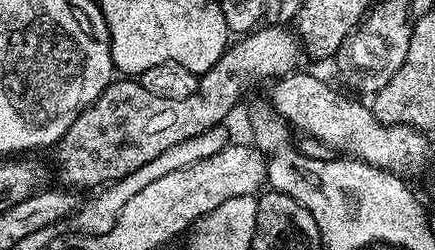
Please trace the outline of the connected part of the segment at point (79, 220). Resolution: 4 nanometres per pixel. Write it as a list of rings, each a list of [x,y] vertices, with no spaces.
[[[224,127],[202,131],[201,134],[194,135],[193,138],[185,139],[180,143],[175,143],[174,147],[169,147],[166,151],[162,151],[156,159],[152,159],[142,167],[138,167],[132,174],[126,175],[119,181],[113,181],[107,187],[101,188],[96,194],[97,197],[93,201],[88,201],[79,206],[74,214],[74,222],[81,234],[86,233],[105,233],[110,231],[110,227],[114,227],[116,217],[122,211],[130,199],[134,199],[134,195],[138,195],[138,191],[142,191],[142,187],[146,187],[149,183],[154,183],[154,179],[162,179],[162,175],[170,175],[170,171],[174,171],[178,167],[190,167],[190,163],[198,163],[198,159],[206,159],[210,155],[214,155],[219,149],[229,144],[230,137]]]

